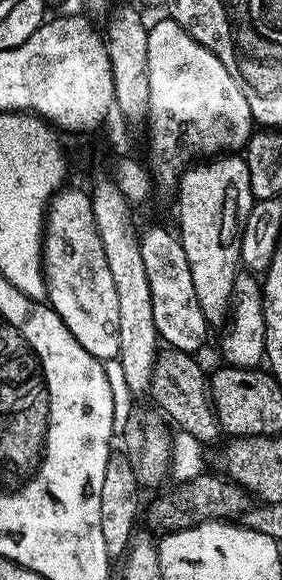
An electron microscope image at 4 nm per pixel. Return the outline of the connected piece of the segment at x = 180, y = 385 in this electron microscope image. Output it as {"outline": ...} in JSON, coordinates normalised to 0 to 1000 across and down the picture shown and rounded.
{"outline":[[[582,600],[557,609],[546,641],[539,643],[539,669],[532,686],[553,691],[553,700],[624,733],[621,740],[642,748],[688,752],[713,766],[738,762],[777,764],[787,755],[780,726],[752,710],[745,684],[745,659],[730,650],[730,638],[695,626],[684,612]]]}

